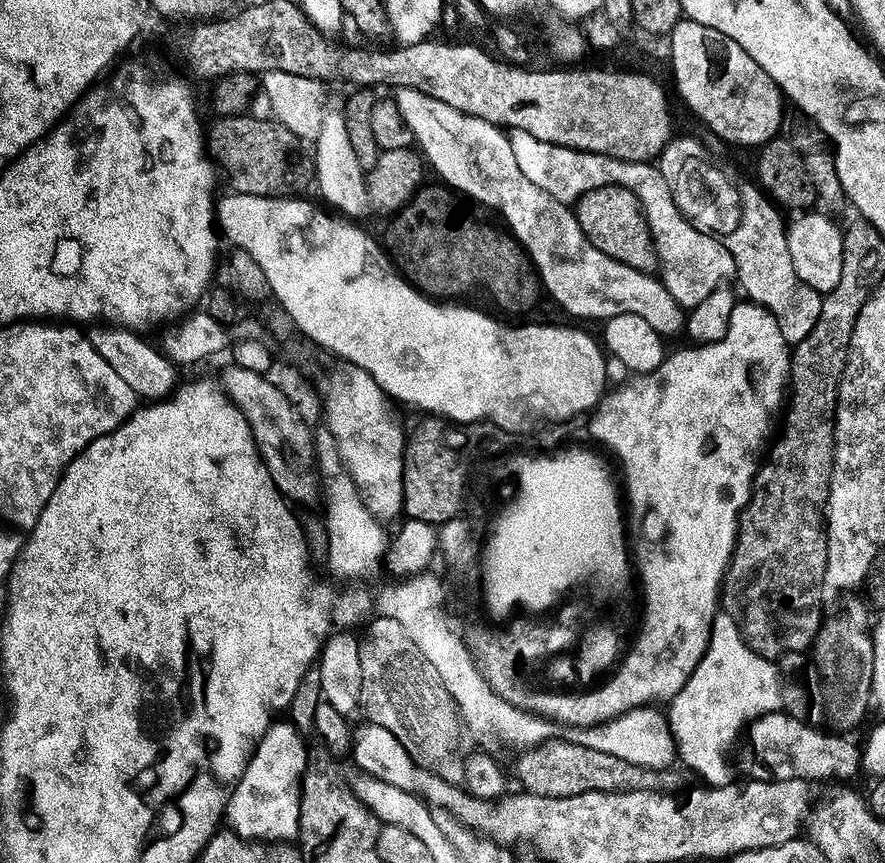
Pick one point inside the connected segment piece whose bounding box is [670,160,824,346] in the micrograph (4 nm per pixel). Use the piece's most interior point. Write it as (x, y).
(717, 199)

